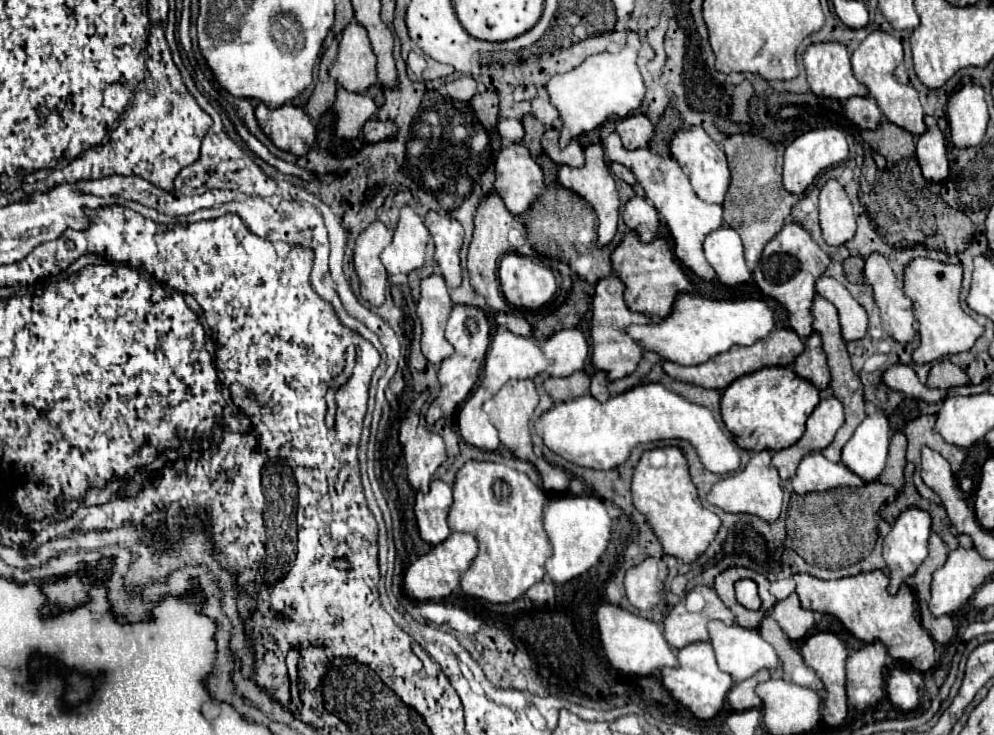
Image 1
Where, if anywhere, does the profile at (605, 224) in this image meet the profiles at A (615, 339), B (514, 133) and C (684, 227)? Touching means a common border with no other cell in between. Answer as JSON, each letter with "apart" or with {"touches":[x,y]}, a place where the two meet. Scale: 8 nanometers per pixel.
{"A":"apart","B":"apart","C":{"touches":[605,152]}}

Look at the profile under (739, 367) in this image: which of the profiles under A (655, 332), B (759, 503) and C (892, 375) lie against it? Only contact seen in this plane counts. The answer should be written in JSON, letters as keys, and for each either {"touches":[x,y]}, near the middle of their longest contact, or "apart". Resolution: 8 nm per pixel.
{"A":{"touches":[717,353]},"B":"apart","C":"apart"}

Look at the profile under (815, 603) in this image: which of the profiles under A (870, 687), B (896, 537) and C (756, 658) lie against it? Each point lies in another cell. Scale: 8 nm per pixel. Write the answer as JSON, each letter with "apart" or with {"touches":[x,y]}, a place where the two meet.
{"A":{"touches":[880,643]},"B":{"touches":[888,585]},"C":"apart"}

